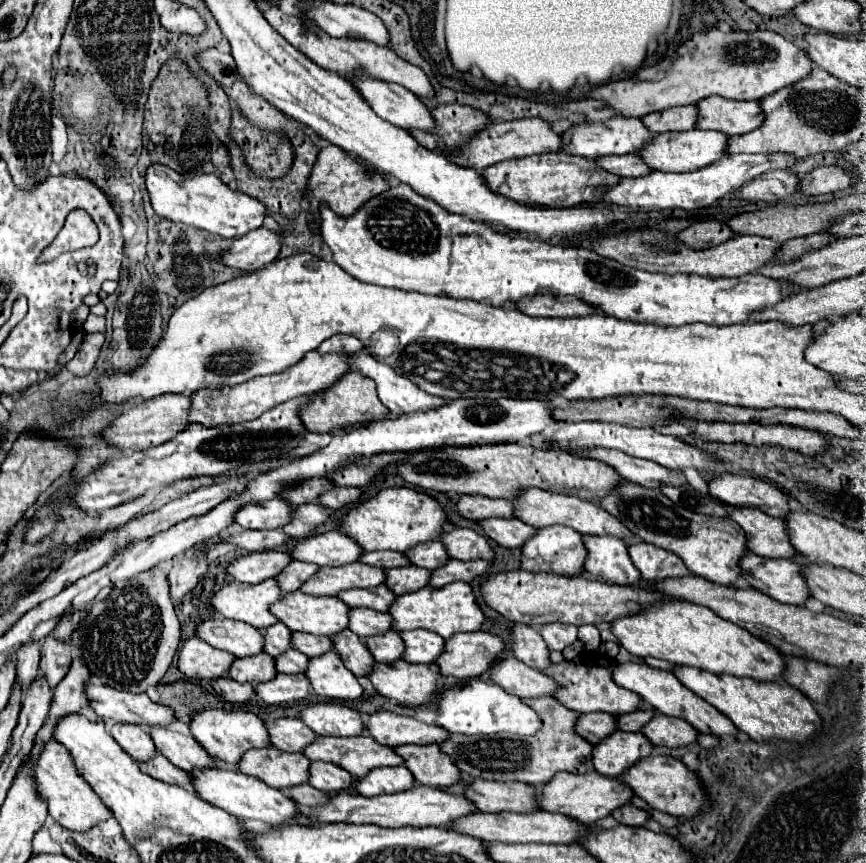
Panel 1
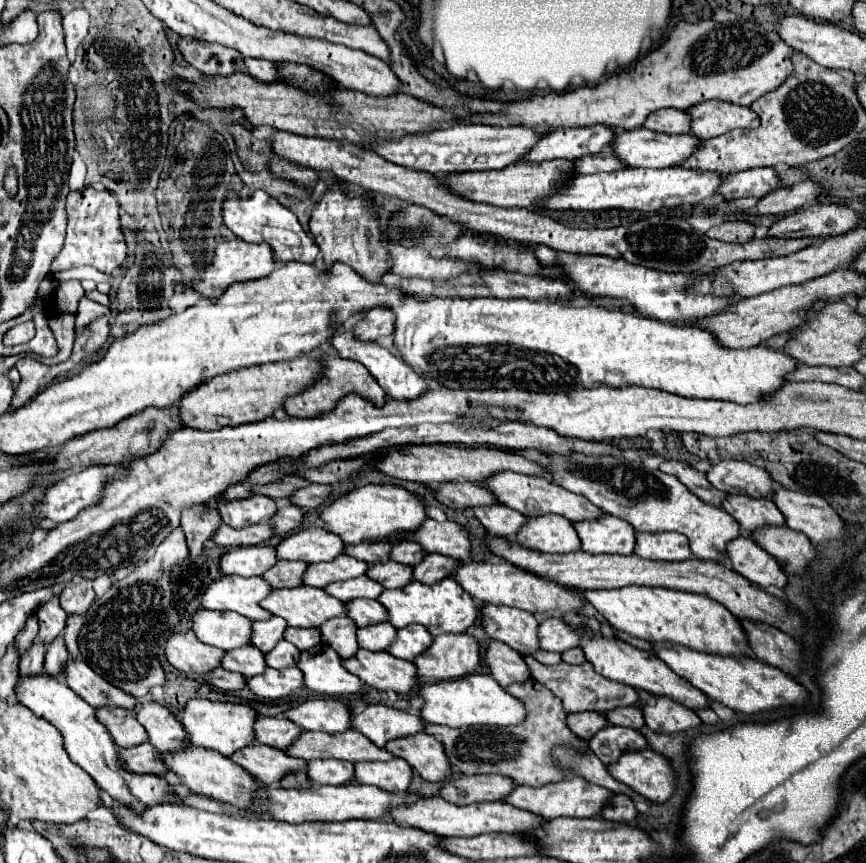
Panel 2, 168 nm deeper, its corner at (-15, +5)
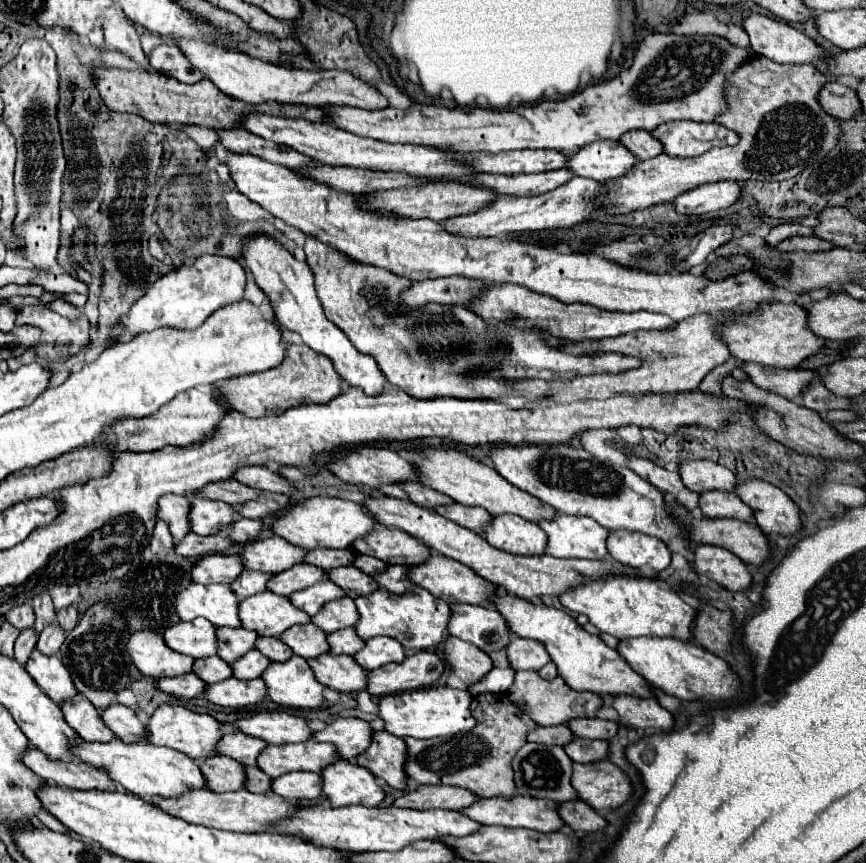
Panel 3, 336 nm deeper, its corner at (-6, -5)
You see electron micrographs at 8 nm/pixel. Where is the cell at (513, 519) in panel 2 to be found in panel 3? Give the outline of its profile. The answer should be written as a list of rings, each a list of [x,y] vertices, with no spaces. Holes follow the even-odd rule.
[[[458,502],[446,504],[446,506],[436,506],[434,510],[440,516],[444,516],[444,518],[448,518],[448,520],[452,520],[472,532],[478,532],[478,534],[482,534],[482,528],[492,520],[492,516],[486,510],[476,508],[476,506],[462,506]]]

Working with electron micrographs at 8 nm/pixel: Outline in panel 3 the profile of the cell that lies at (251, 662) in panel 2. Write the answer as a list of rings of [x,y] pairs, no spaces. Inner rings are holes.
[[[210,656],[210,658],[200,658],[200,660],[194,662],[194,674],[200,680],[204,680],[206,684],[214,684],[214,682],[230,678],[232,676],[232,668],[222,658]]]

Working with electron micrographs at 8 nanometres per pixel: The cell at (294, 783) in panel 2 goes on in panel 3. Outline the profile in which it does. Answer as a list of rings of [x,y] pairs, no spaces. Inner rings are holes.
[[[244,766],[244,770],[246,770],[246,784],[244,784],[246,790],[262,792],[262,794],[270,790],[272,780],[262,770],[258,770],[256,766]]]

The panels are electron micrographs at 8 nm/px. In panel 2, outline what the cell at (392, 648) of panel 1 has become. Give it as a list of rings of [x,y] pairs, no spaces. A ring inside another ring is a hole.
[[[381,622],[381,624],[373,624],[367,628],[359,628],[357,630],[357,640],[361,648],[367,650],[387,650],[393,642],[395,642],[395,632],[397,628],[393,624]]]

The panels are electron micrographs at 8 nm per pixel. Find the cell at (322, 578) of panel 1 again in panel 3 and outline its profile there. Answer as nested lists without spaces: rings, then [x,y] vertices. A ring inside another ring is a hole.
[[[298,564],[292,566],[290,570],[284,570],[282,574],[274,574],[266,586],[266,590],[280,594],[280,596],[290,596],[296,590],[302,590],[306,586],[316,584],[318,580],[326,580],[326,574],[322,568],[318,566],[310,566],[310,564]]]

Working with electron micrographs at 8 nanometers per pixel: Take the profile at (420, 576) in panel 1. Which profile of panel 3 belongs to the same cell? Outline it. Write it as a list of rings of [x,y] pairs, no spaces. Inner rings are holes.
[[[340,566],[338,570],[328,570],[326,574],[330,574],[330,578],[328,578],[330,582],[334,582],[342,590],[346,590],[348,598],[358,598],[358,596],[378,590],[378,586],[374,586],[372,578],[354,566]]]

